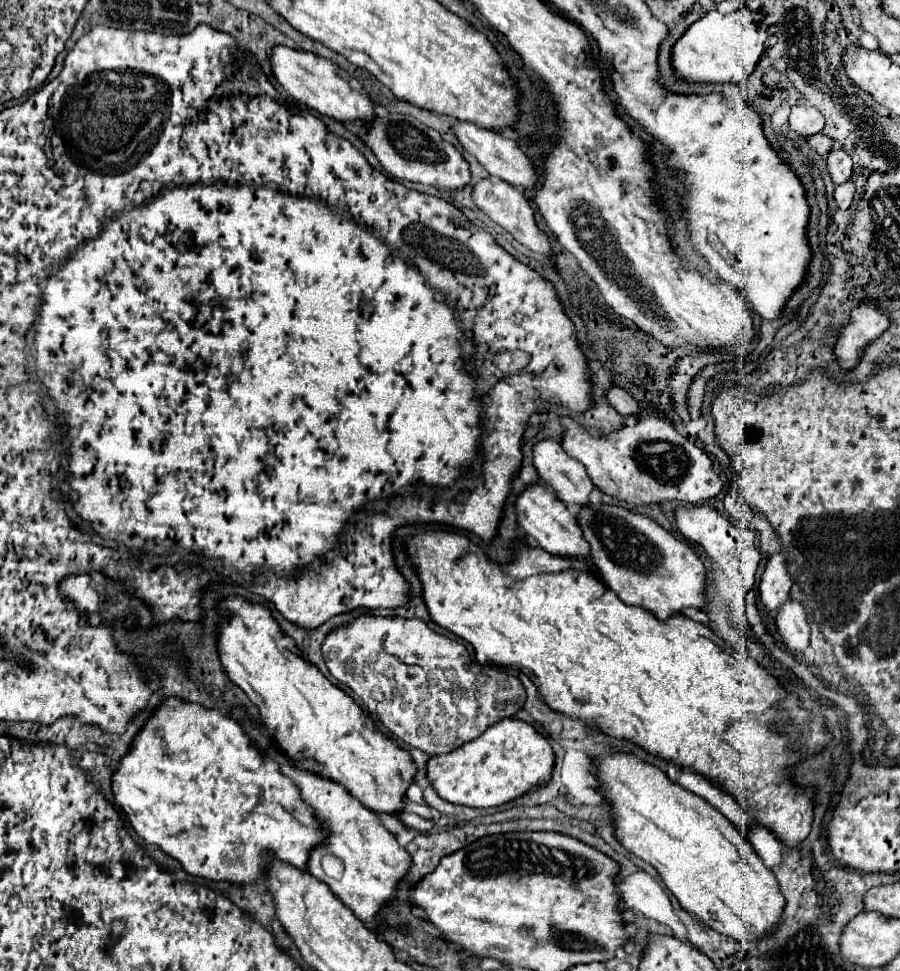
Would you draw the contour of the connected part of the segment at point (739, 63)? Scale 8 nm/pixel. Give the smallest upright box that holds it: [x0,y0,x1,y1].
[672,7,766,83]

